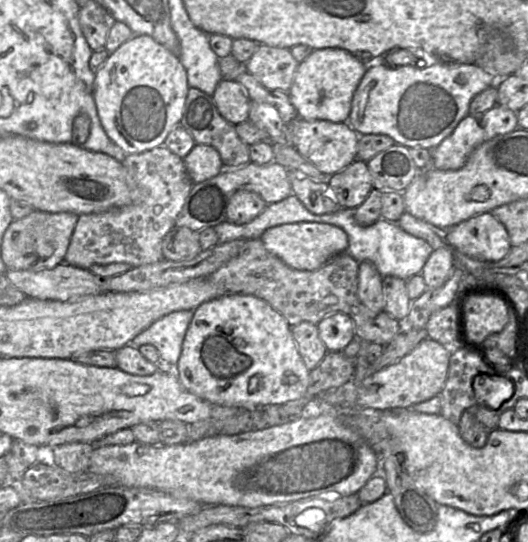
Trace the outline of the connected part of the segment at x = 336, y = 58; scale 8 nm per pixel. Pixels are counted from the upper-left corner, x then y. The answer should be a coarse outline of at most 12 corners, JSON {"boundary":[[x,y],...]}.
{"boundary":[[313,50],[288,91],[298,119],[348,122],[367,67]]}

